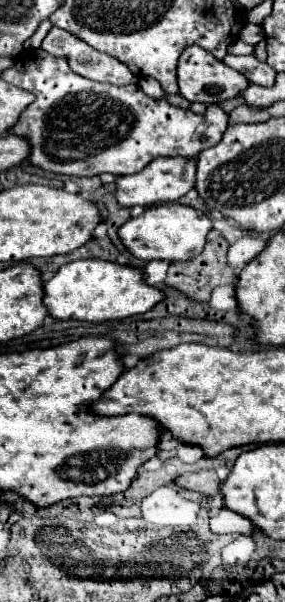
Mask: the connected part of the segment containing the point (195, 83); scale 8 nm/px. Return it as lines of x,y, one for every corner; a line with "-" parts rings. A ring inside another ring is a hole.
190,45
180,61
178,61
178,87
184,99
188,99
190,103
200,101
200,103
222,103
224,99
234,99
242,95
242,89
246,89
246,85
250,85
250,81
246,81
246,77
242,77
242,73
238,73
232,67
226,67
222,61
214,59
210,53
206,53
202,47
198,45

